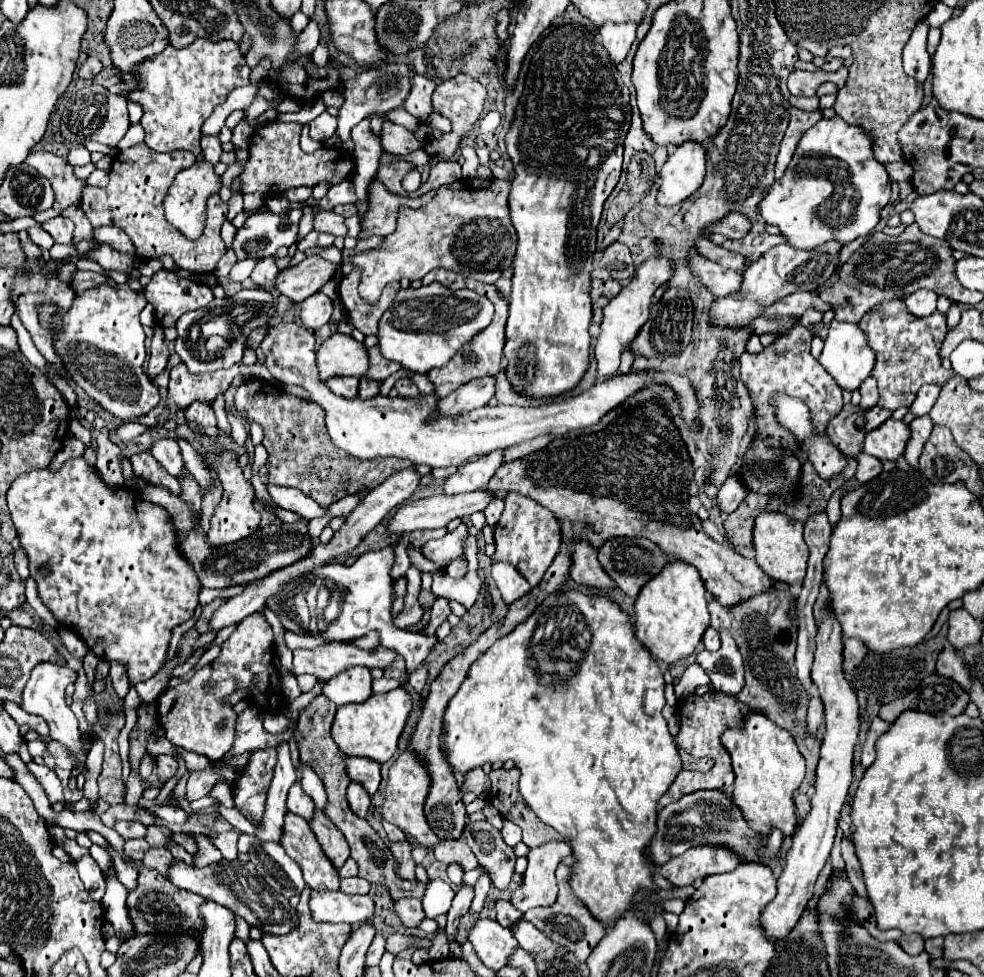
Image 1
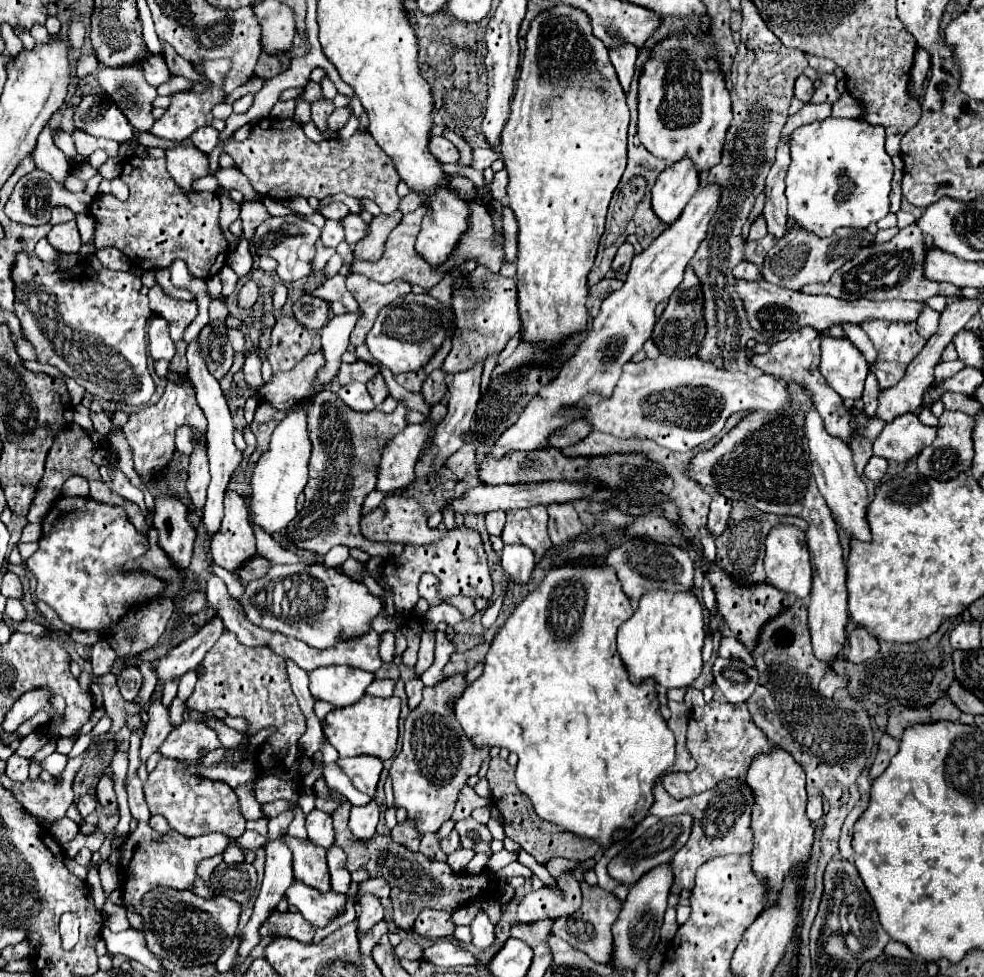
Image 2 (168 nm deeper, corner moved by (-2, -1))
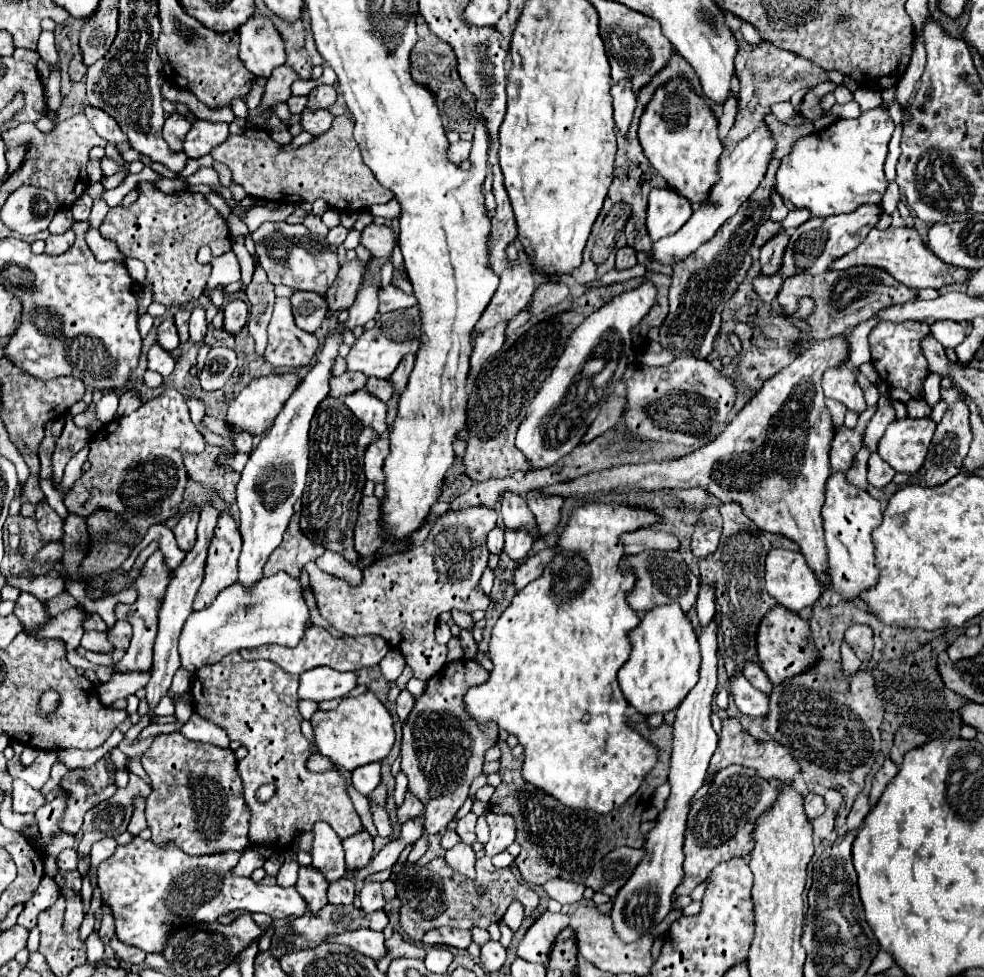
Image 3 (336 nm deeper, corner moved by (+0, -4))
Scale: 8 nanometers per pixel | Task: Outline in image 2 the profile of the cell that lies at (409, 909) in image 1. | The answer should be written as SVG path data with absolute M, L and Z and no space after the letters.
M423 909L421 915L415 921L415 933L431 939L443 939L443 937L453 937L455 933L455 923L451 921L451 915L445 911L433 911L433 909Z

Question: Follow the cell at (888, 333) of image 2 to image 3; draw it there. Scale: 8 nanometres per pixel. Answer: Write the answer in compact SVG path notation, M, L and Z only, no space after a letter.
M905 322L905 324L877 324L869 334L869 346L871 346L871 360L881 376L881 380L891 388L903 388L913 398L919 396L923 388L923 378L927 374L927 360L923 358L923 352L919 350L919 338L923 334L929 334L929 326L921 322Z

